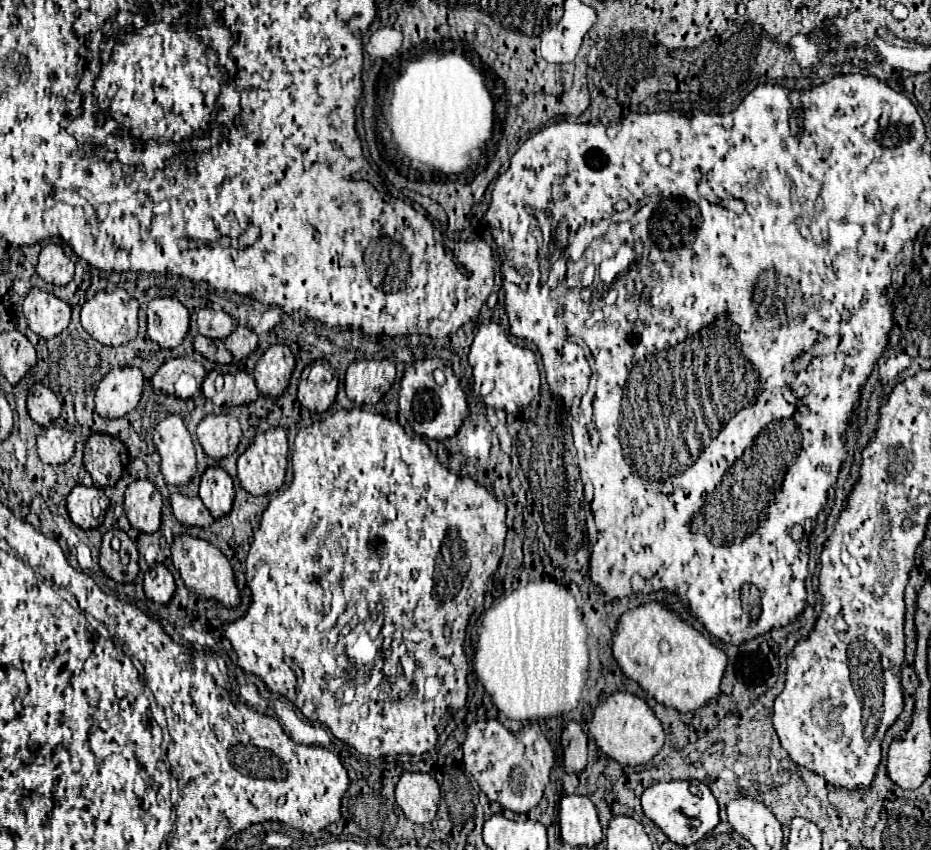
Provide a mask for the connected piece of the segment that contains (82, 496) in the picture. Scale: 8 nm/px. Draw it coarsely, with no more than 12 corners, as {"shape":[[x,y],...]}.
{"shape":[[78,484],[66,502],[72,522],[82,530],[98,528],[92,500],[102,512],[110,500],[102,488]]}

